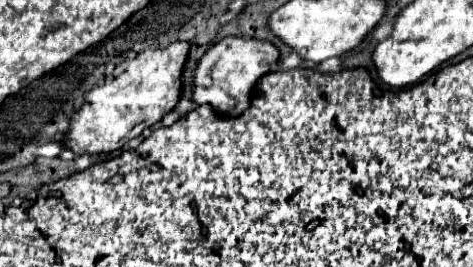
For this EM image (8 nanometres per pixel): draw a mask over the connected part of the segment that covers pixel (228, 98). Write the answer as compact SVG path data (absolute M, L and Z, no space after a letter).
M225 37L215 43L201 59L195 73L193 101L197 105L211 103L219 113L241 115L249 109L257 81L269 71L273 63L279 61L279 47L271 41L259 41L251 37Z

